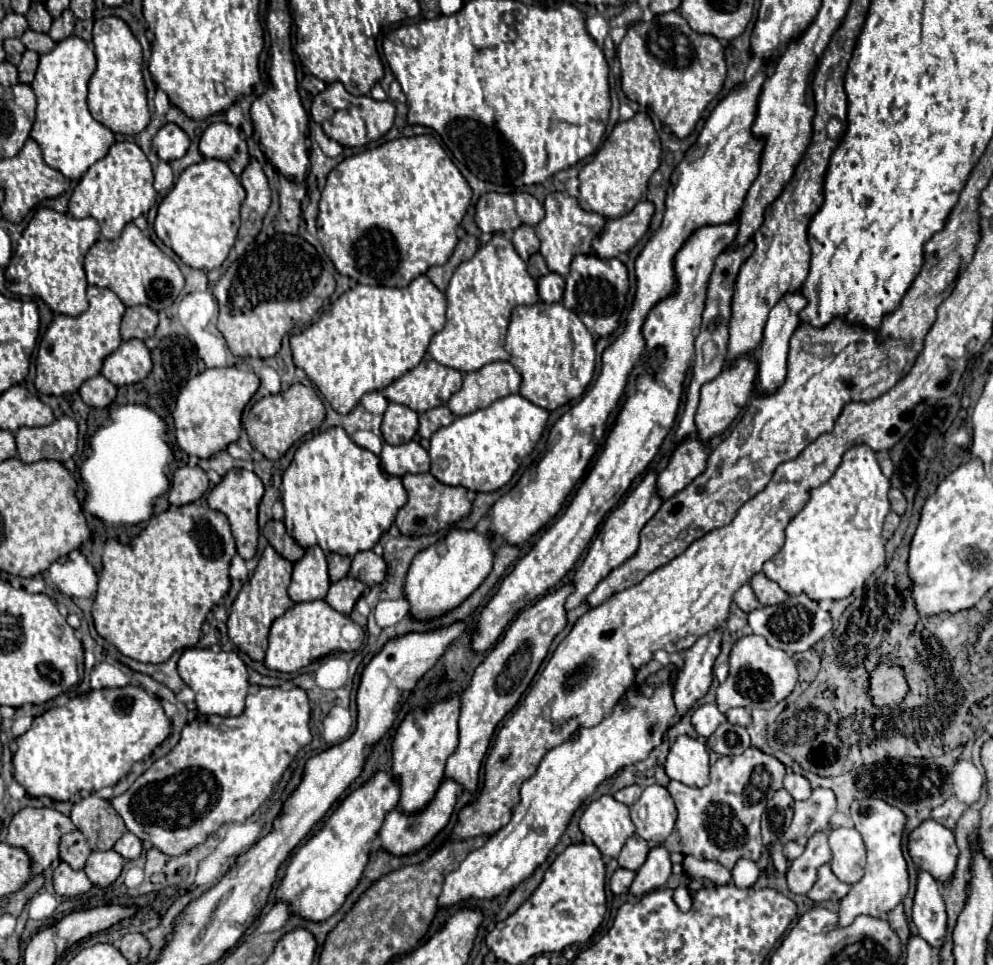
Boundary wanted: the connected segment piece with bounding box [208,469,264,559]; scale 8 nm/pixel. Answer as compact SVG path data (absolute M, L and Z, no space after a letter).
M230 469L222 481L208 493L208 505L216 511L222 511L232 527L232 535L236 539L236 549L238 555L242 559L252 559L256 553L256 545L258 545L258 503L264 495L264 485L260 481L260 477L252 471L246 469Z

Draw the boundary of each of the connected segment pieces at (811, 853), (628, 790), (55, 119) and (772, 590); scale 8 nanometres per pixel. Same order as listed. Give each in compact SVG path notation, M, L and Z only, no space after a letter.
M828 827L828 831L820 831L820 835L812 835L812 839L806 843L804 853L790 863L790 869L788 869L788 889L792 893L808 893L812 889L812 885L816 883L818 869L824 863L830 863L832 853L830 853L830 847L828 847L828 833L830 833L830 827Z
M630 785L630 787L624 787L624 789L620 789L614 797L620 801L620 803L624 803L624 805L632 805L638 797L642 795L642 787L640 785Z
M70 35L56 43L48 55L40 55L32 89L38 99L36 121L30 137L40 145L46 165L68 179L80 179L90 165L102 159L114 143L114 133L98 123L86 105L88 81L96 69L96 57L90 43Z
M756 573L750 579L750 587L762 605L778 605L788 599L788 593L780 589L776 583L772 583L764 573Z

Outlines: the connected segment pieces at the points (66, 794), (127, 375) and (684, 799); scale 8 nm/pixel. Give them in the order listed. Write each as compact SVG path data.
M126 685L126 687L120 687L120 689L98 689L98 691L90 691L88 695L74 697L74 699L70 699L66 705L54 707L54 709L50 709L50 711L38 715L38 717L34 717L32 727L30 727L22 737L16 739L18 749L16 749L14 759L12 759L12 763L14 763L14 779L16 779L16 781L26 789L26 793L32 795L32 797L38 797L36 793L42 793L44 797L50 797L50 799L56 799L56 801L68 801L68 799L72 799L72 797L78 795L78 793L94 793L94 791L98 791L98 789L102 789L102 787L116 785L118 779L120 779L122 775L126 775L126 773L132 769L132 765L134 765L136 761L142 761L146 755L150 755L150 753L154 751L154 747L158 747L158 745L168 737L168 733L170 733L170 719L164 715L162 703L160 703L156 697L148 695L142 687Z
M140 339L122 341L102 365L102 375L114 385L130 385L144 379L152 371L150 351Z
M748 747L742 755L720 757L710 767L710 781L702 789L670 781L668 791L676 803L678 819L664 845L668 851L718 861L726 869L732 869L738 859L758 861L764 853L760 815L764 813L768 799L782 789L784 771L784 765L776 757L762 753L758 747Z

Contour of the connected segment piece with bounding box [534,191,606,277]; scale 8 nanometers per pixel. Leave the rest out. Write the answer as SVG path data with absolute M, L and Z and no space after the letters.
M554 191L546 197L544 201L544 209L546 209L546 215L544 219L534 227L538 239L540 239L540 253L544 255L546 263L548 263L548 269L566 277L568 271L570 271L570 261L574 255L578 253L590 253L590 245L592 245L592 239L602 231L606 219L598 213L588 213L584 211L576 197L570 197L570 195L564 195L562 191Z

